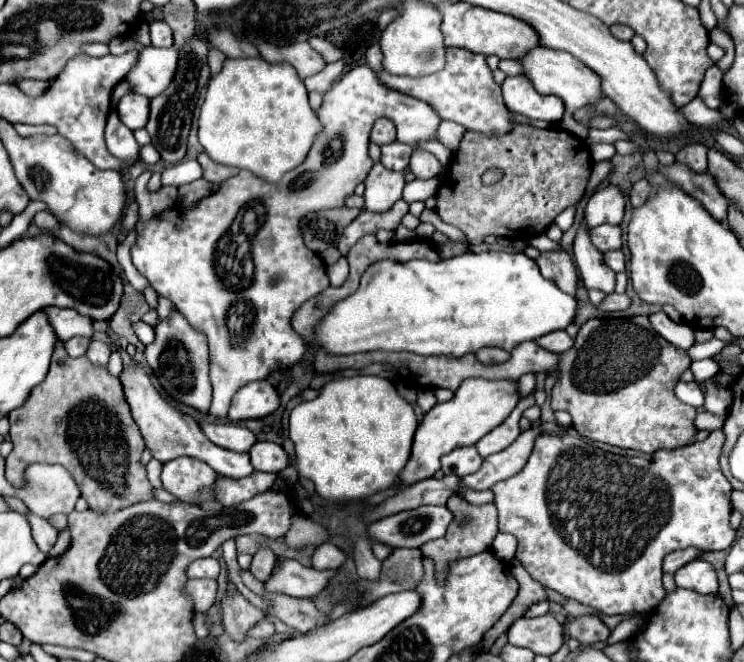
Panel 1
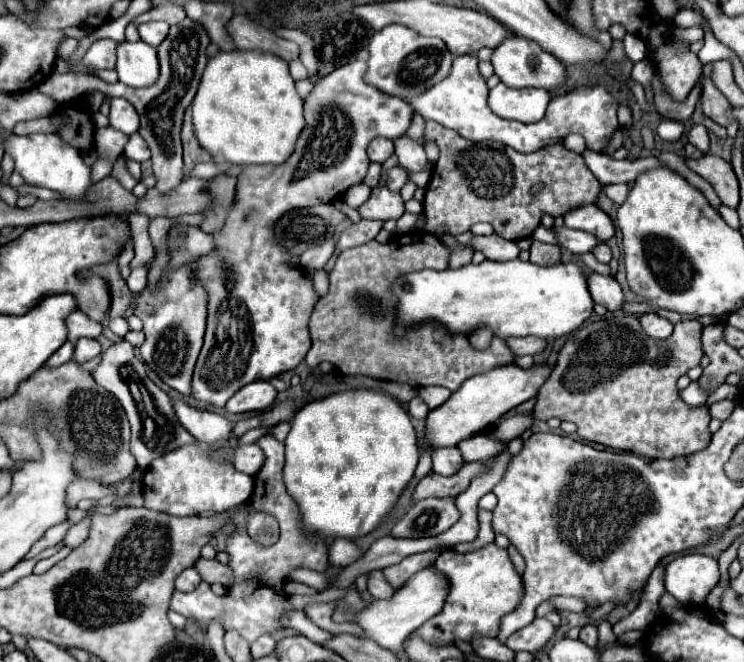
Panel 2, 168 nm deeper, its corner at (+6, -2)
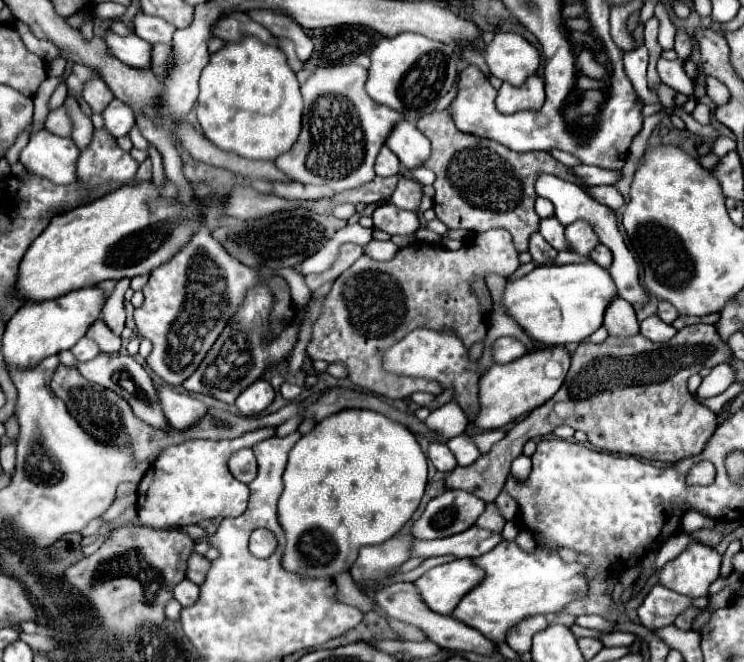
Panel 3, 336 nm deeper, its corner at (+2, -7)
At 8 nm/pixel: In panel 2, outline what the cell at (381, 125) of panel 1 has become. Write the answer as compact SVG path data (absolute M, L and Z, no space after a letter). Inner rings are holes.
M374 138L368 146L368 156L372 162L386 162L390 156L394 154L394 144L392 140L386 140L386 138Z

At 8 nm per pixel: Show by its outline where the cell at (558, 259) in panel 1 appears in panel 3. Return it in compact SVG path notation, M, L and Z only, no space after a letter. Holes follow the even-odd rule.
M534 233L530 237L530 255L536 265L548 265L548 263L554 263L558 251L550 247L550 243L546 243L540 233Z

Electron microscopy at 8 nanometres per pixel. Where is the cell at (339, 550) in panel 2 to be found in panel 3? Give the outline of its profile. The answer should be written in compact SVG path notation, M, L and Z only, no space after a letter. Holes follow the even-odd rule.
M412 535L392 537L382 545L362 547L358 559L350 567L350 575L354 581L374 581L390 575L394 567L402 565L410 557Z

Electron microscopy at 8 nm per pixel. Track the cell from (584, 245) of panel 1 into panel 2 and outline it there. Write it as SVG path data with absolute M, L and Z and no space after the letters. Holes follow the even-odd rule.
M590 274L588 286L596 304L602 304L608 312L622 312L624 294L622 294L620 284L612 276Z

